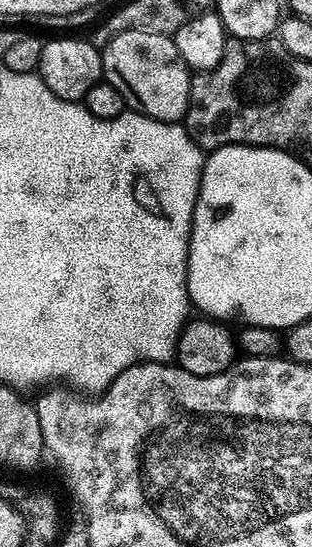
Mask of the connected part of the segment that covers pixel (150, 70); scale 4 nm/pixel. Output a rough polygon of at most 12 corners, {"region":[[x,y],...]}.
{"region":[[117,33],[103,79],[130,110],[180,122],[193,75],[172,36]]}

